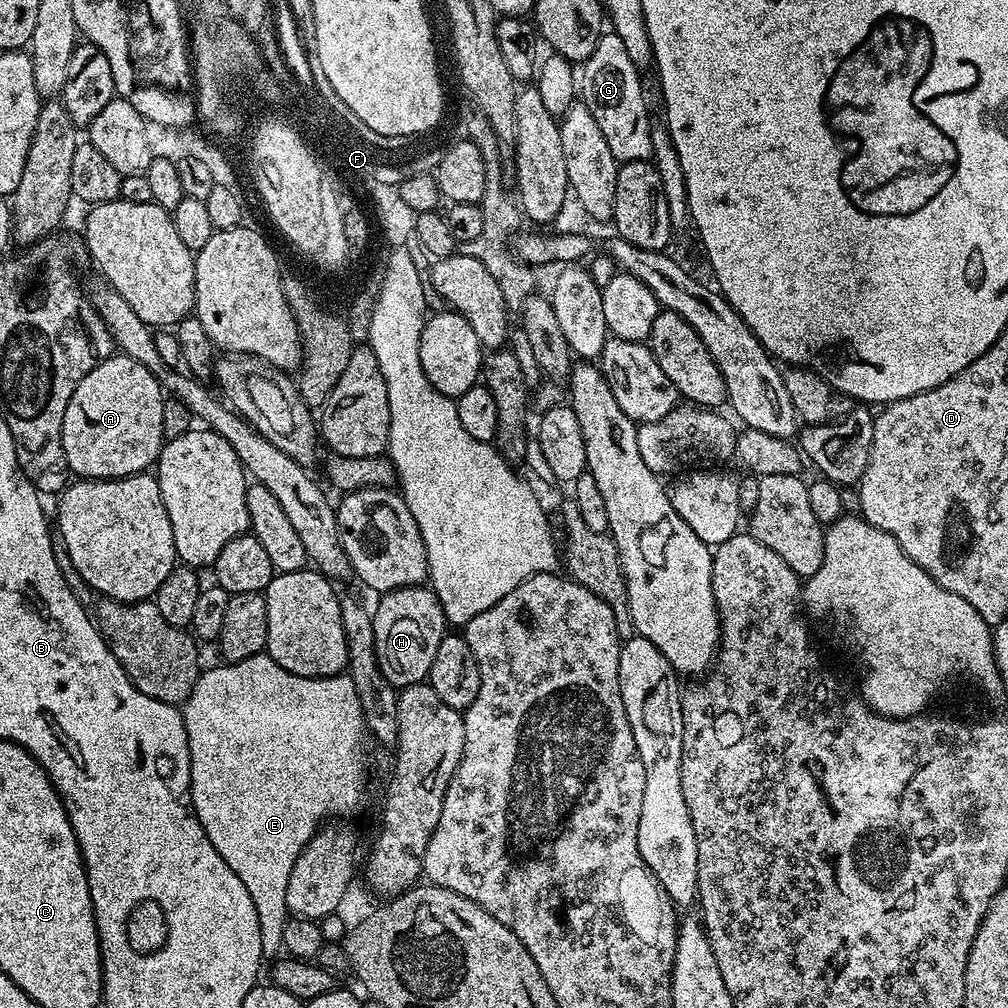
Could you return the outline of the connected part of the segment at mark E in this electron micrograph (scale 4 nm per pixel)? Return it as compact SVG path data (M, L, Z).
M261 654L235 662L220 662L217 668L205 667L203 671L201 671L200 677L196 680L194 690L188 695L188 699L184 701L182 711L184 713L184 725L186 726L186 738L190 746L192 809L196 811L198 822L202 822L202 830L206 830L206 838L210 838L210 842L214 842L214 850L218 850L218 854L222 854L222 862L226 862L226 866L230 866L230 870L234 870L234 874L238 874L238 879L241 880L242 886L246 886L246 890L250 893L250 899L254 901L254 911L258 913L258 930L262 934L262 950L264 951L265 957L275 957L277 953L281 951L282 930L290 916L288 907L286 906L286 882L290 882L290 870L294 870L294 862L298 862L298 854L302 854L302 850L308 845L310 838L314 838L314 834L320 831L322 825L329 818L348 818L344 816L350 815L351 812L358 811L360 803L364 800L364 791L368 788L368 742L370 743L370 733L367 725L364 724L362 704L359 701L358 690L355 689L354 682L348 674L341 674L339 676L319 676L318 678L302 678L298 674L290 674L290 670L282 670L282 666L278 666L278 662L274 662L274 658L270 658L267 654Z

